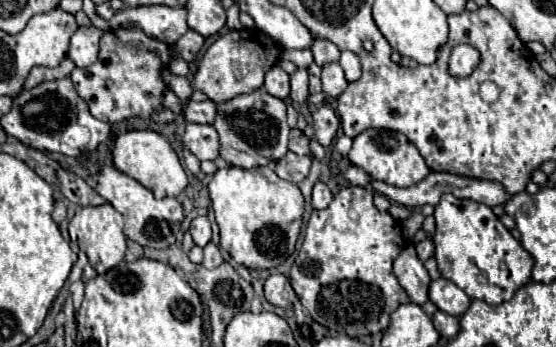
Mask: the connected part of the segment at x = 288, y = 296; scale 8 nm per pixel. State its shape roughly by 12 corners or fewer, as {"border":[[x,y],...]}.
{"border":[[283,274],[265,280],[265,298],[273,306],[289,308],[293,288]]}

